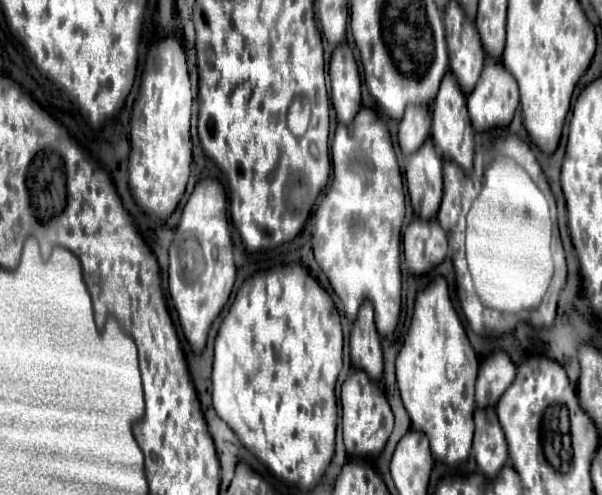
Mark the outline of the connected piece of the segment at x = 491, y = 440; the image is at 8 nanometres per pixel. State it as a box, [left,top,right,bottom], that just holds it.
[473,408,509,478]

